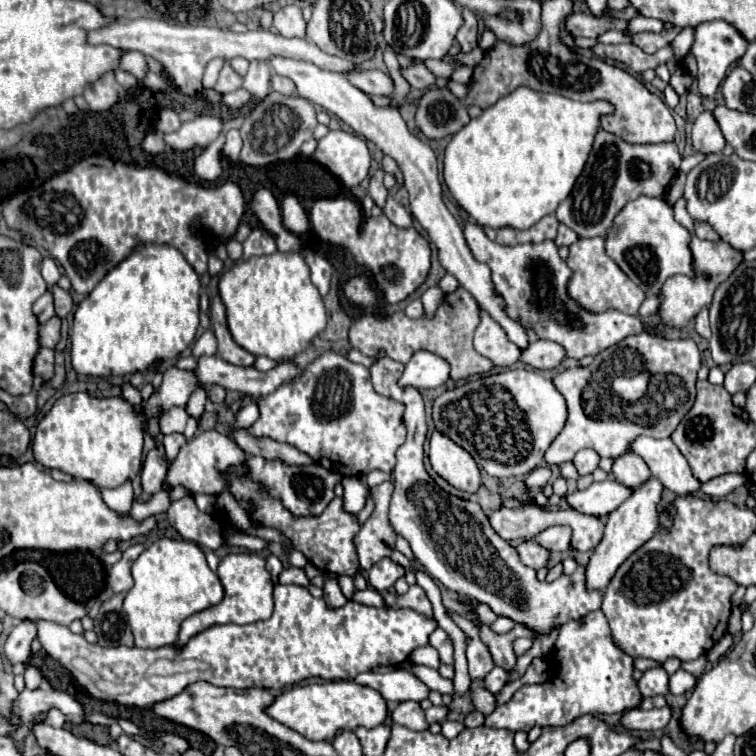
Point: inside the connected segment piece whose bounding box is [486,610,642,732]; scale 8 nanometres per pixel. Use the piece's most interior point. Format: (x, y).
(590, 675)

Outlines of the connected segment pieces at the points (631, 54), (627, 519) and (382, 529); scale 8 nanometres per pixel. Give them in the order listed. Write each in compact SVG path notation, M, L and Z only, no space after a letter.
M626 42L626 44L596 44L592 48L592 52L604 60L608 60L608 58L616 60L636 74L642 74L644 70L656 68L658 64L670 60L670 50L666 50L666 48L654 56L650 56L642 48L638 48L636 44L630 44L630 42Z
M650 478L644 484L634 486L628 500L624 500L608 516L604 538L596 546L596 550L592 552L592 558L588 562L588 572L586 572L588 588L606 588L608 580L614 576L618 566L658 532L658 504L662 498L662 490L664 490L662 482L658 478Z
M382 482L370 488L370 496L374 500L374 512L364 522L360 532L356 534L356 552L360 558L360 566L364 572L372 568L378 560L390 556L394 552L396 532L388 524L388 506L392 498L392 482Z

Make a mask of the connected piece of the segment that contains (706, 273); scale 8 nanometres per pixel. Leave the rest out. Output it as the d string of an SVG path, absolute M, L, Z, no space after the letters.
M692 238L690 240L690 252L692 252L692 268L694 274L692 276L684 276L684 274L674 274L670 276L660 292L658 292L658 316L662 326L666 328L684 328L688 326L688 322L692 318L696 318L696 314L710 306L712 296L716 292L716 288L738 268L738 264L744 260L740 250L734 250L730 244L726 244L724 240L720 242L708 242L708 240L700 240L700 238Z

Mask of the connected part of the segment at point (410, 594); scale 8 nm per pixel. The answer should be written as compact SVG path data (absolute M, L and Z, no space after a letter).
M416 584L410 586L410 590L404 596L398 596L398 604L400 608L416 608L416 612L428 612L428 616L432 616L432 604L426 598L426 592Z

